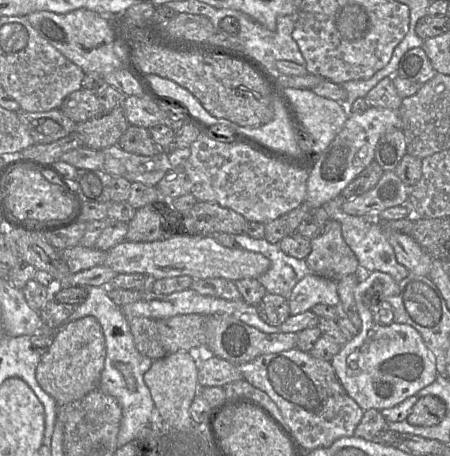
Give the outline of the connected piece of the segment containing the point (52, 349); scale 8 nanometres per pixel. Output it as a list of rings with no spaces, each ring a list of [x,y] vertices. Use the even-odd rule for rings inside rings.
[[[85,316],[64,323],[56,332],[47,352],[42,355],[37,365],[36,380],[58,406],[79,400],[98,388],[105,354],[105,339],[96,318]]]

